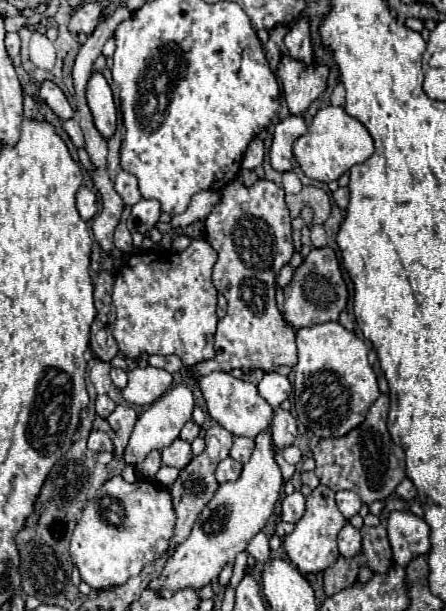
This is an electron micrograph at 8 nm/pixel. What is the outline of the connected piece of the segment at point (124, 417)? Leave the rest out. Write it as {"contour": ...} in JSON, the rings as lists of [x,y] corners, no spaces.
{"contour":[[[116,406],[114,412],[106,418],[110,428],[114,430],[114,454],[120,456],[124,452],[136,418],[138,418],[138,414],[130,406]]]}

